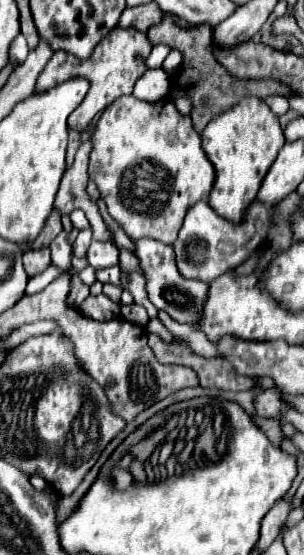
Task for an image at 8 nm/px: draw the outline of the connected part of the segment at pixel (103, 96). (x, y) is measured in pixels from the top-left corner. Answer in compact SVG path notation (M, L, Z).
M134 30L132 34L112 34L110 32L106 38L102 38L102 42L98 42L98 46L94 48L94 54L86 60L74 58L72 54L66 54L64 50L54 52L54 56L46 64L44 72L38 76L38 86L36 86L34 94L46 92L50 88L54 88L56 84L70 80L70 78L86 78L90 82L90 90L88 90L86 98L82 100L82 104L78 106L78 110L74 110L68 118L70 130L82 132L94 120L94 116L100 114L108 104L112 104L116 98L120 98L124 94L132 94L136 80L148 70L146 58L150 56L150 50L152 50L152 44L146 38L146 34Z

